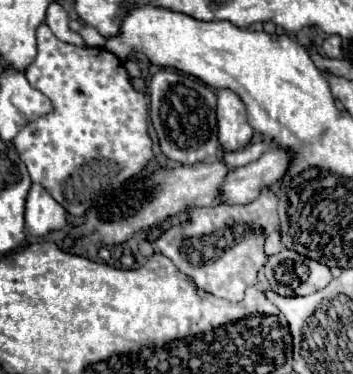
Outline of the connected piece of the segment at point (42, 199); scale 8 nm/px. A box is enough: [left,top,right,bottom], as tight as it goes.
[25,184,67,236]

